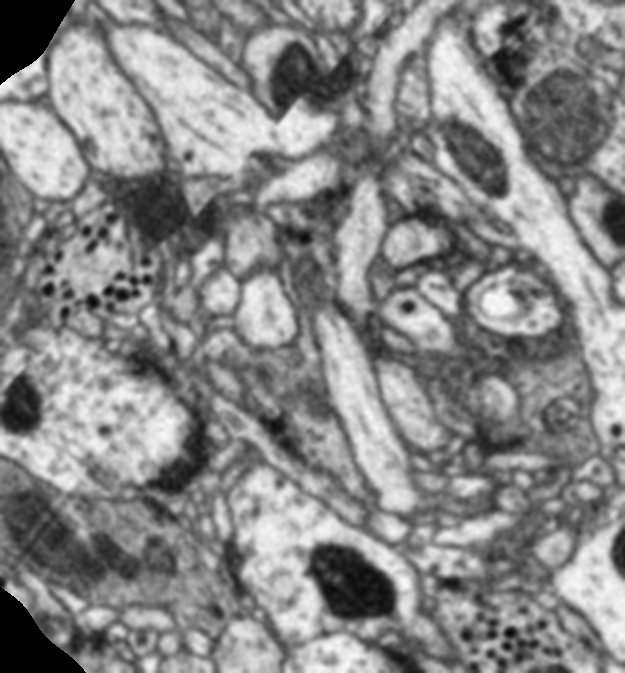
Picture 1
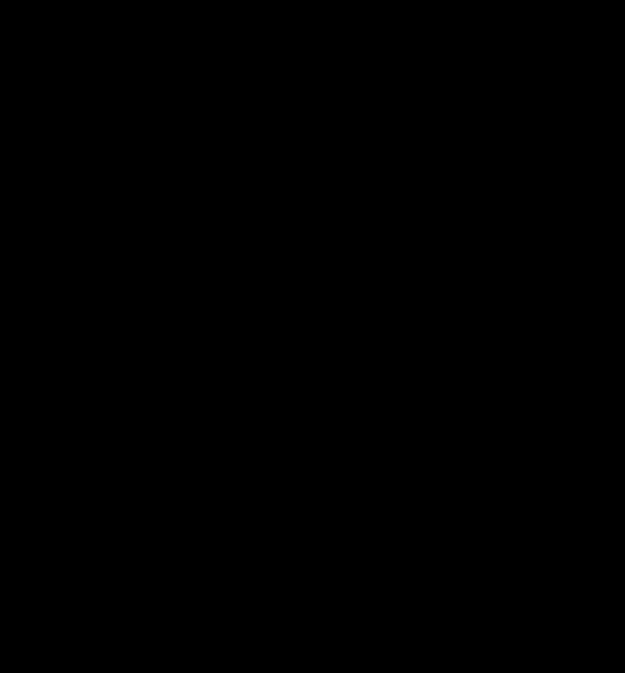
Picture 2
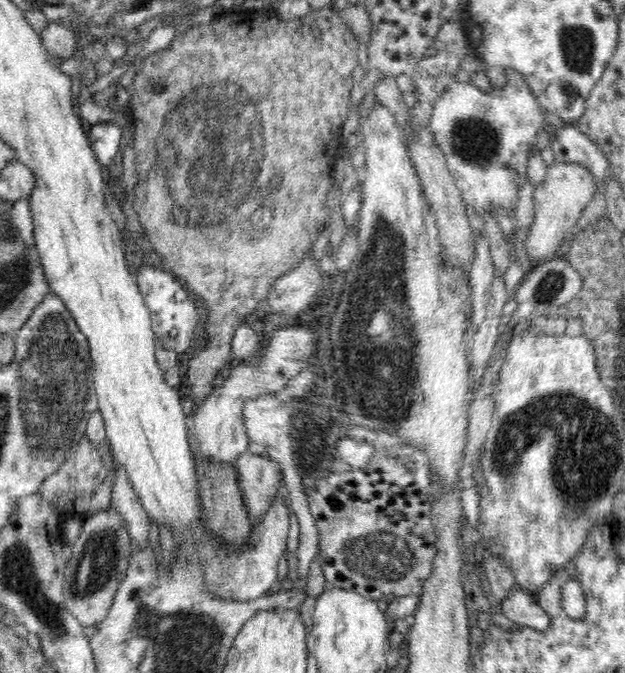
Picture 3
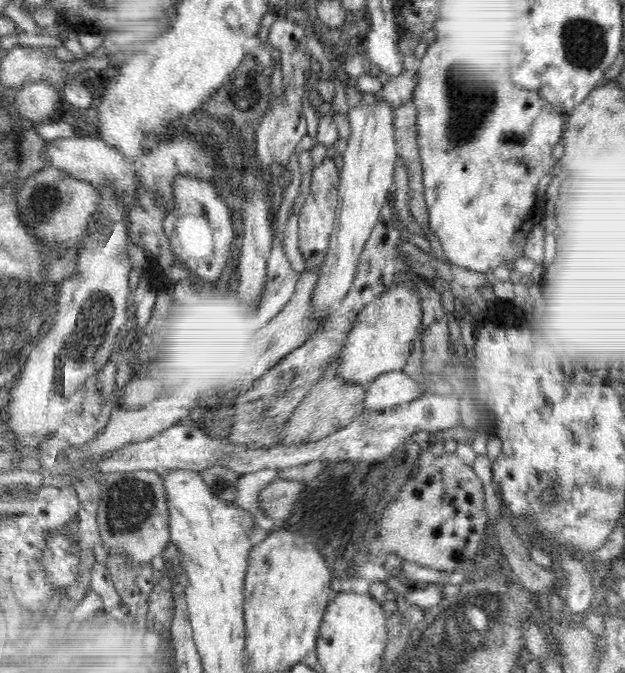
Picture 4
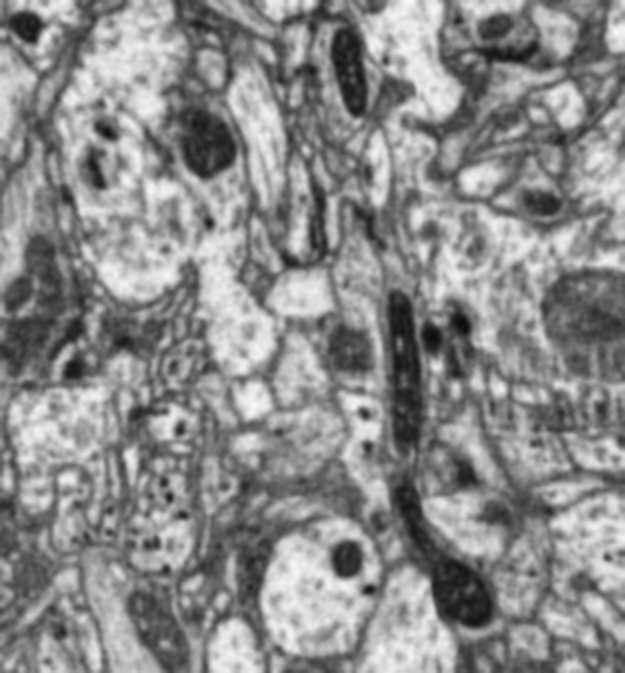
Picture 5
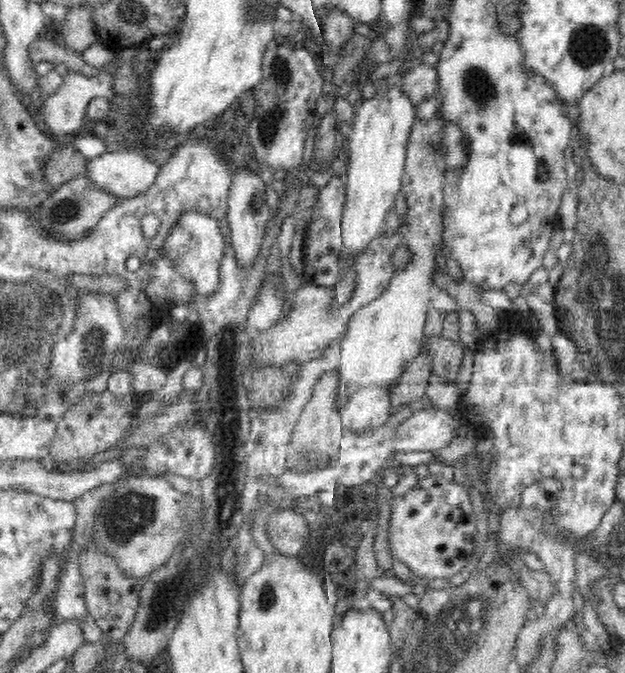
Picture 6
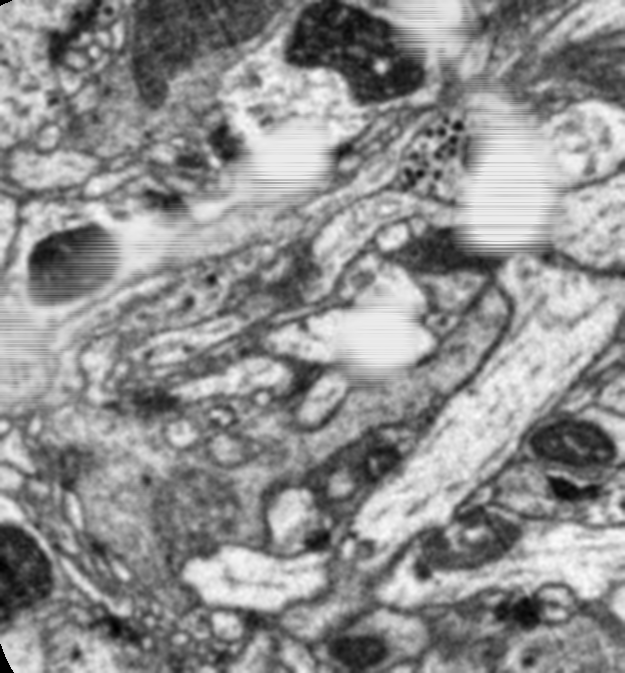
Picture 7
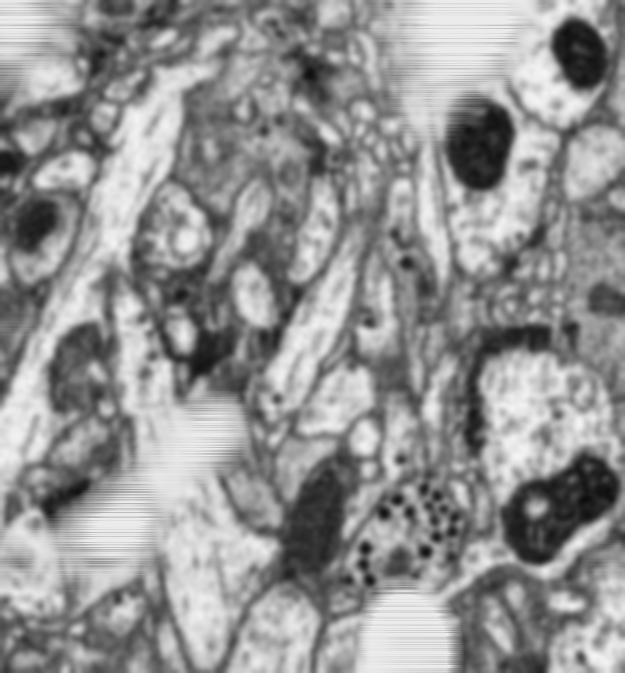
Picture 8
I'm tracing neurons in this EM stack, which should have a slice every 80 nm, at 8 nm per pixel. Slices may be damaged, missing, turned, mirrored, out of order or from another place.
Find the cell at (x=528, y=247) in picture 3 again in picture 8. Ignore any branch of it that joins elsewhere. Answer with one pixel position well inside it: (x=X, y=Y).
(x=594, y=157)

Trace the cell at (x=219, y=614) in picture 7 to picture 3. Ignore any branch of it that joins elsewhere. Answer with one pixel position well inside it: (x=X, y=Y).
(x=106, y=140)

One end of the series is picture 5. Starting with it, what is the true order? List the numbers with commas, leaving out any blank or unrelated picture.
5, 6, 4, 1, 8, 7, 3

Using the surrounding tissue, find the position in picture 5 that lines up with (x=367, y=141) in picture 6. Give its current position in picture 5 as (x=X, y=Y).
(x=273, y=145)

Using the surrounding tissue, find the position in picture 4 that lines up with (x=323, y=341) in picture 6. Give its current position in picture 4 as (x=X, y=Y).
(x=329, y=313)

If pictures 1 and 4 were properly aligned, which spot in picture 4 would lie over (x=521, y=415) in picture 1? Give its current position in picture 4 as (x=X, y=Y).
(x=268, y=129)

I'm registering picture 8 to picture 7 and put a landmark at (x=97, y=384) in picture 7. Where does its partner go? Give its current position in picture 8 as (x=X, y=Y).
(x=367, y=127)

